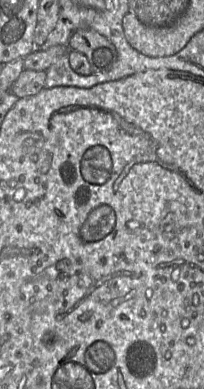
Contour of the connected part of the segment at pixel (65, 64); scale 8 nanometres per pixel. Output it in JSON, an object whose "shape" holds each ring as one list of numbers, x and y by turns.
{"shape":[[64,54,46,70,45,86,77,86,87,88,108,81,109,75,100,76,93,73,90,75,78,74,71,68,68,54]]}

